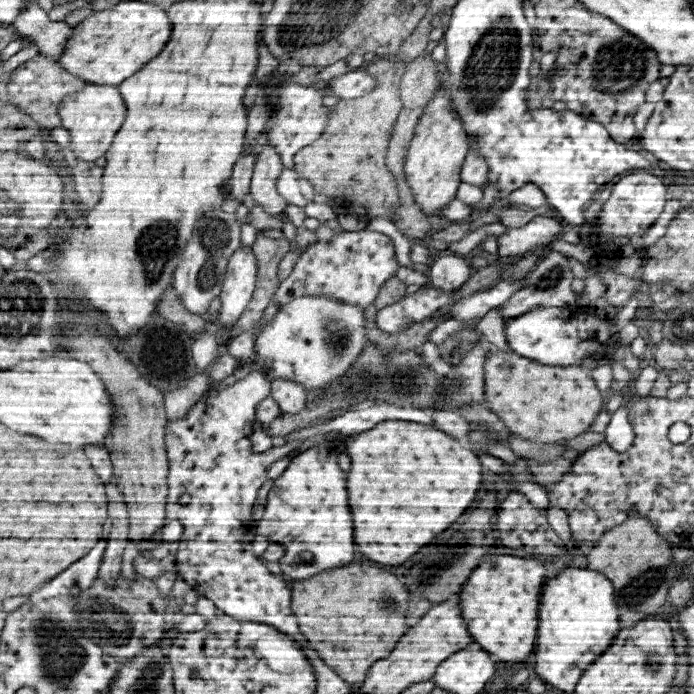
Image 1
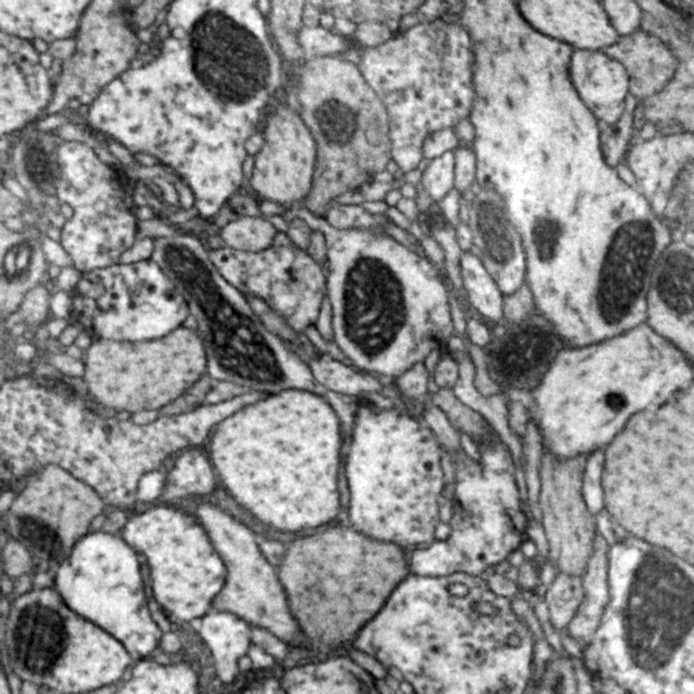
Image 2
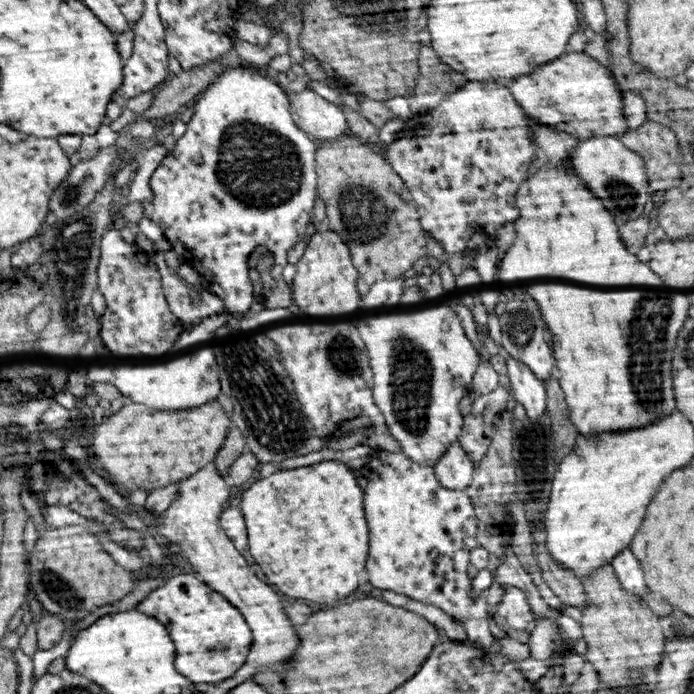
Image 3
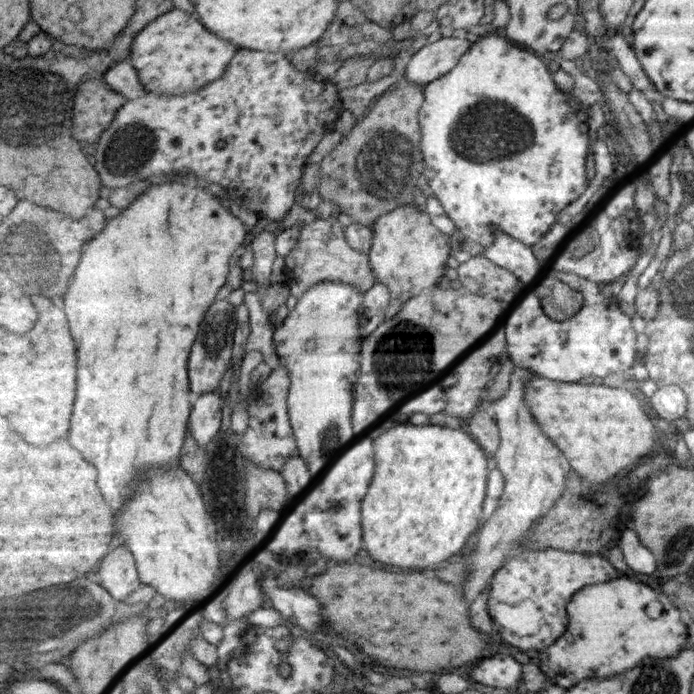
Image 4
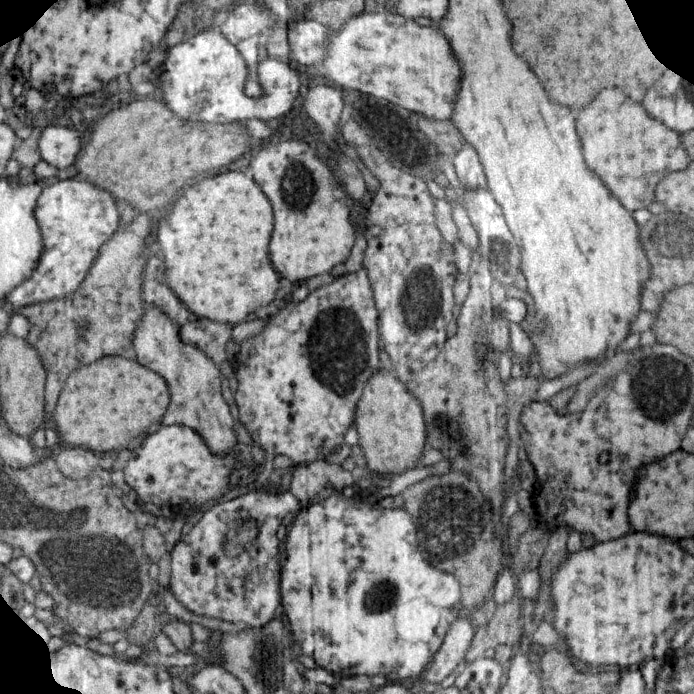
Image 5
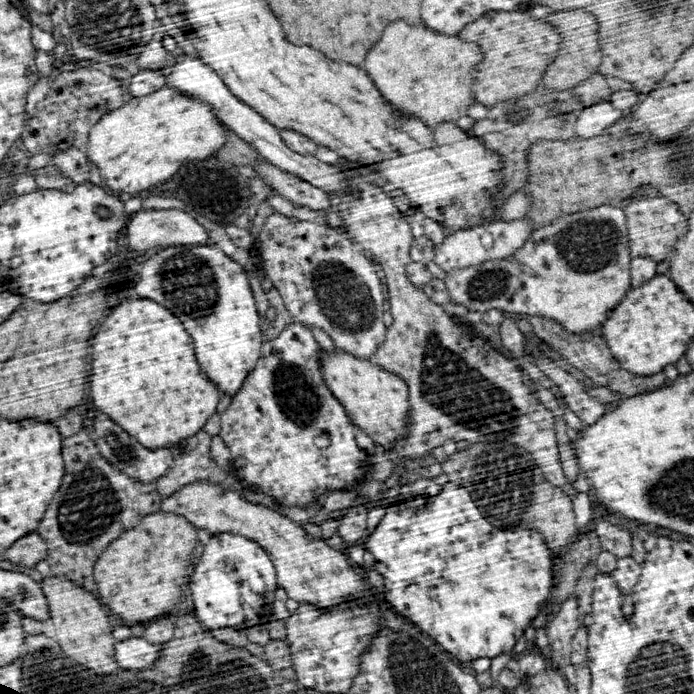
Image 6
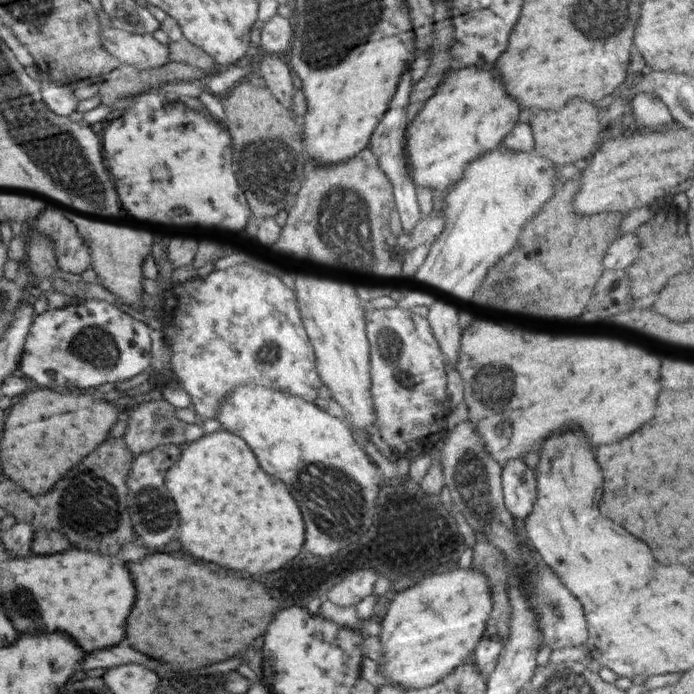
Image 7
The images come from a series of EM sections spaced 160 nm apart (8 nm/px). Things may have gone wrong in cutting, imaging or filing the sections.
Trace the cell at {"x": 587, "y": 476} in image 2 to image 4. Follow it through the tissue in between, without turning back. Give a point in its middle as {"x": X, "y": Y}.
{"x": 119, "y": 574}

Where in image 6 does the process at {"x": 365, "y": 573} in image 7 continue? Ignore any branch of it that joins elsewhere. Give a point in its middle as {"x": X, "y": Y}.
{"x": 148, "y": 232}

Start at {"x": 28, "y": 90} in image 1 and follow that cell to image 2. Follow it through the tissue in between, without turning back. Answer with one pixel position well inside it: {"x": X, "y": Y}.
{"x": 648, "y": 62}

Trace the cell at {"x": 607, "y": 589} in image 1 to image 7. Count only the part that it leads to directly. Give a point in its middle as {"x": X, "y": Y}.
{"x": 22, "y": 682}

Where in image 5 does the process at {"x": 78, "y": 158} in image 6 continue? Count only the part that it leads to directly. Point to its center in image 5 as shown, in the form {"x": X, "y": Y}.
{"x": 309, "y": 38}

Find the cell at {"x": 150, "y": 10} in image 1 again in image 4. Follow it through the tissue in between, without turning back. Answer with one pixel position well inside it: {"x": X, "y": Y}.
{"x": 175, "y": 55}

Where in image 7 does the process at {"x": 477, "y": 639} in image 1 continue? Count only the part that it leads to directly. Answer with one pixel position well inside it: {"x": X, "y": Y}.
{"x": 90, "y": 597}

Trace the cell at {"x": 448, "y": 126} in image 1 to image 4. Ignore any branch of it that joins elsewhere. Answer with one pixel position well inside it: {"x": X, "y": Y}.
{"x": 408, "y": 255}

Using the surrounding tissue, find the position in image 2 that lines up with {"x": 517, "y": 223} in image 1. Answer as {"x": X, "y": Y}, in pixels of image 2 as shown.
{"x": 184, "y": 185}

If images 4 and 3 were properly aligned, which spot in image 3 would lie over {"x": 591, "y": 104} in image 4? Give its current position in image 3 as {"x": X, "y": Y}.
{"x": 150, "y": 145}

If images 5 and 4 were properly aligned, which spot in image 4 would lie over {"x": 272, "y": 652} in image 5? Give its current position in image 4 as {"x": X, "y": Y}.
{"x": 626, "y": 154}

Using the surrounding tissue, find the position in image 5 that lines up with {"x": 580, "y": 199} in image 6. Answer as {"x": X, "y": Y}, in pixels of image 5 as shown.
{"x": 663, "y": 342}

